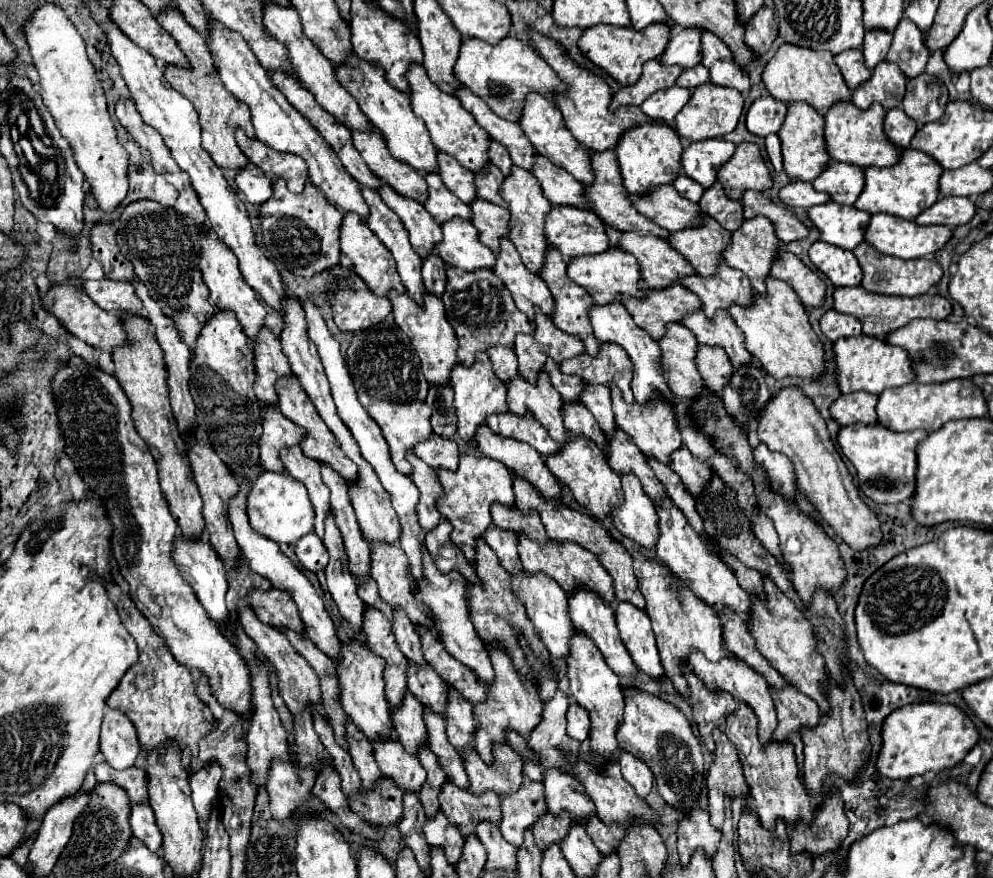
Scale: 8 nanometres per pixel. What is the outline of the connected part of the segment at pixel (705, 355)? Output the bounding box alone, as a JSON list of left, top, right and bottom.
[695,345,733,391]

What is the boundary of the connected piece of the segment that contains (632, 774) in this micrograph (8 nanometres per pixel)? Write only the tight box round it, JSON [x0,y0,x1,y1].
[619,753,653,799]

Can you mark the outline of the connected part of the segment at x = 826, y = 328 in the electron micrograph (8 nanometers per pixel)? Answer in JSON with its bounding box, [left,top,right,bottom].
[819,311,861,341]

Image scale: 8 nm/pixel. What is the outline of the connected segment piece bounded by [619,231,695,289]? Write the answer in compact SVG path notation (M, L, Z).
M621 231L619 247L637 259L645 287L663 289L673 285L679 277L695 273L683 255L679 255L665 239L657 235Z

